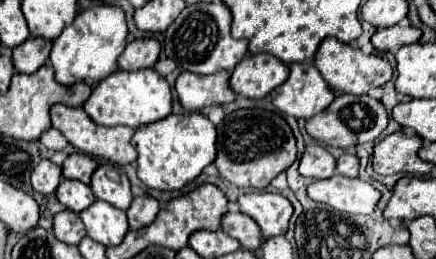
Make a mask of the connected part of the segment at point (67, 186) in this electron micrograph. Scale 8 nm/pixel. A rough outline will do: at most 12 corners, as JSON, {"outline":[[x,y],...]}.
{"outline":[[63,180],[57,200],[71,212],[83,212],[95,202],[89,186]]}

